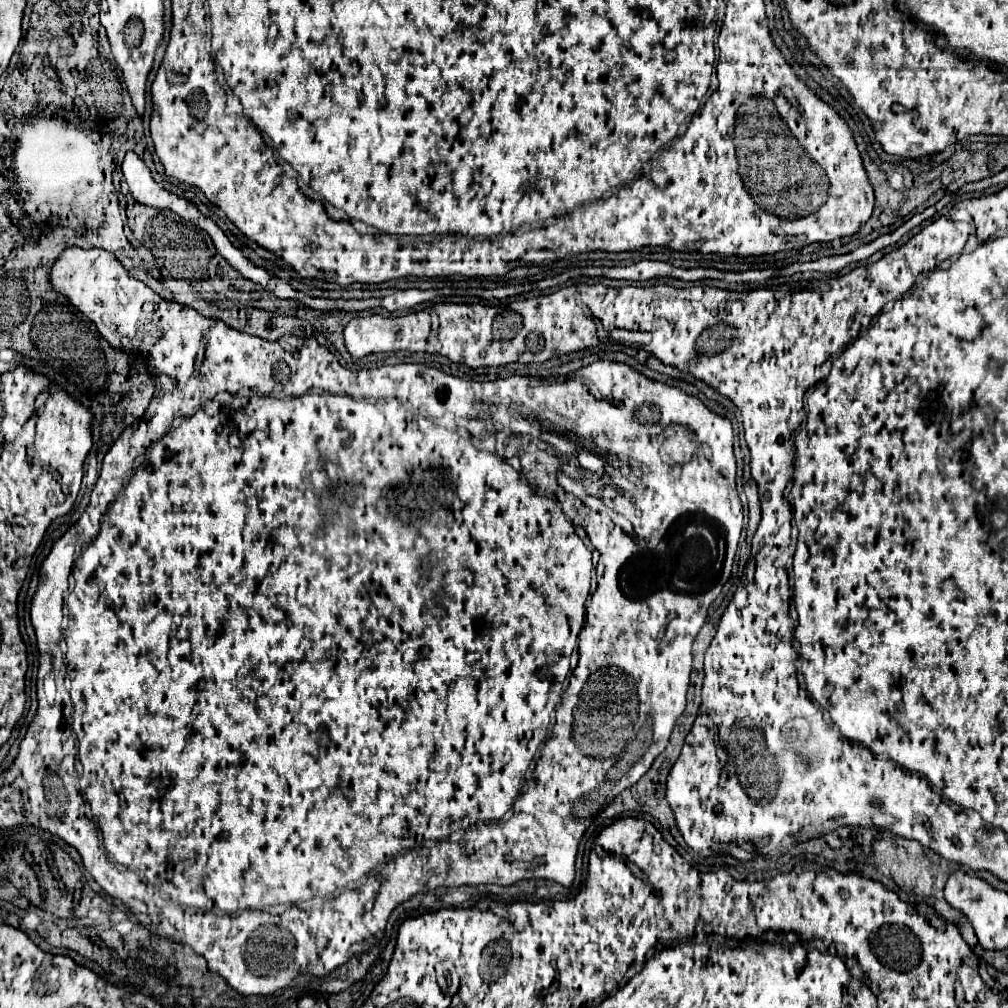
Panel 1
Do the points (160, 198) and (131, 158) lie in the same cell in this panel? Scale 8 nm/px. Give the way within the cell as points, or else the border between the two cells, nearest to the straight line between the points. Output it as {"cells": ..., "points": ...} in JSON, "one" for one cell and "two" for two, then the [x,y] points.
{"cells":"one","points":[[143,184]]}

